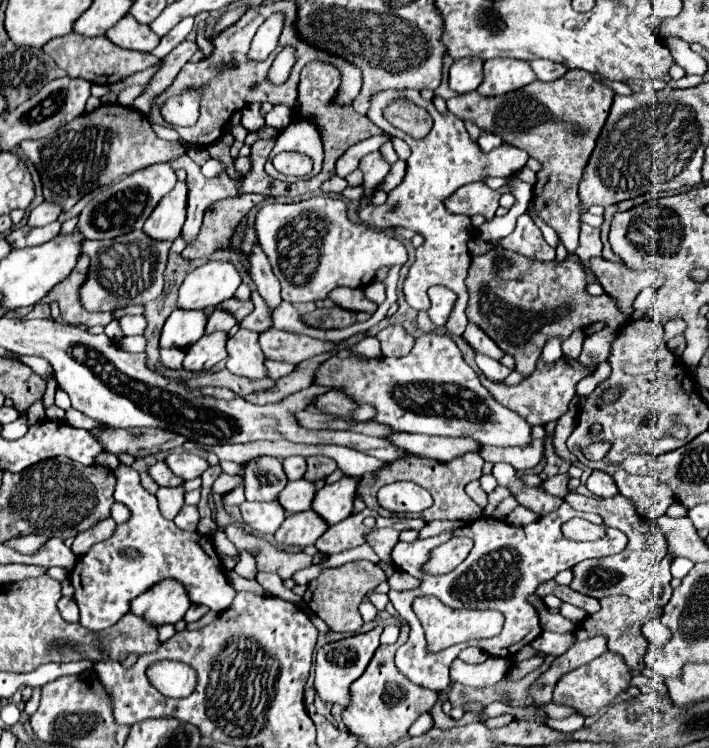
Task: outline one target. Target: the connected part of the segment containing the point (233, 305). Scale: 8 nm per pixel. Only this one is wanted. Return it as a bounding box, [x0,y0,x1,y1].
[220,298,254,322]

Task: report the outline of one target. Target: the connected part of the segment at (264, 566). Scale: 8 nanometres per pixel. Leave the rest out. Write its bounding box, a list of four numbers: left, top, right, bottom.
[226,525,312,580]

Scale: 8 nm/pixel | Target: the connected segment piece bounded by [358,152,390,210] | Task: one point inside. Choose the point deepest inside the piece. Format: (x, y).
(374, 167)

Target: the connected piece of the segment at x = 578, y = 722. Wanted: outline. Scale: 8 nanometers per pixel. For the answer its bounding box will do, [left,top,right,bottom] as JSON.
[546,716,584,732]

